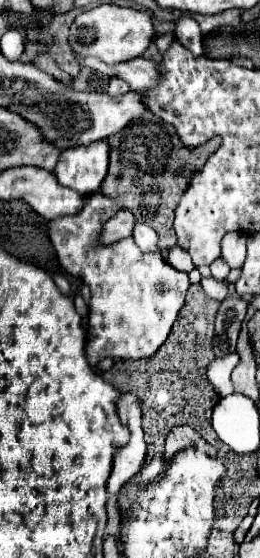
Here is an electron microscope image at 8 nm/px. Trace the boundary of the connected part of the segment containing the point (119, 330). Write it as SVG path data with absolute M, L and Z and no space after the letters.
M94 193L86 197L86 209L78 217L58 217L50 221L50 239L60 265L80 275L90 285L90 313L86 335L86 357L92 367L102 359L144 359L152 357L166 341L172 323L176 321L186 289L188 275L174 269L162 255L144 253L134 245L134 239L122 239L114 245L98 245L96 239L102 225L118 211L114 199Z

